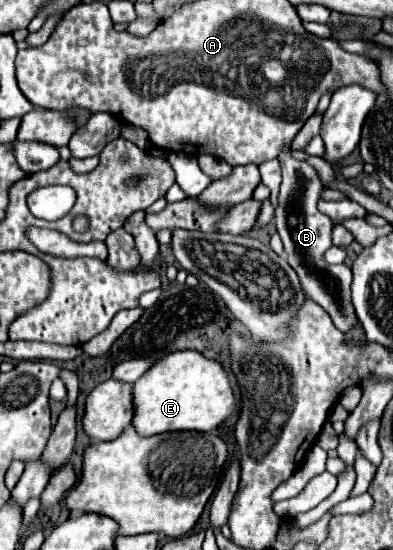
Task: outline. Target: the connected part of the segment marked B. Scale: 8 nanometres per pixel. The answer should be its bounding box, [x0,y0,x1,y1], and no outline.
[275,147,357,331]

